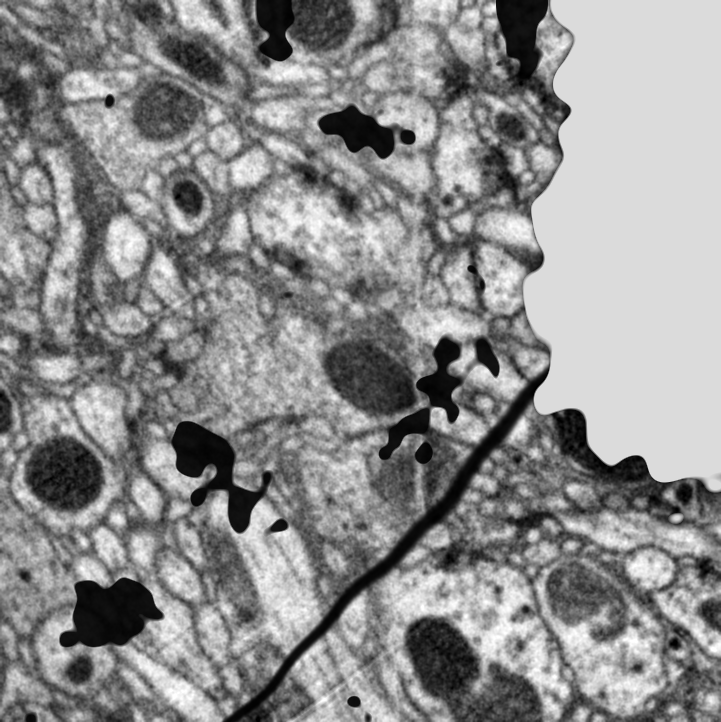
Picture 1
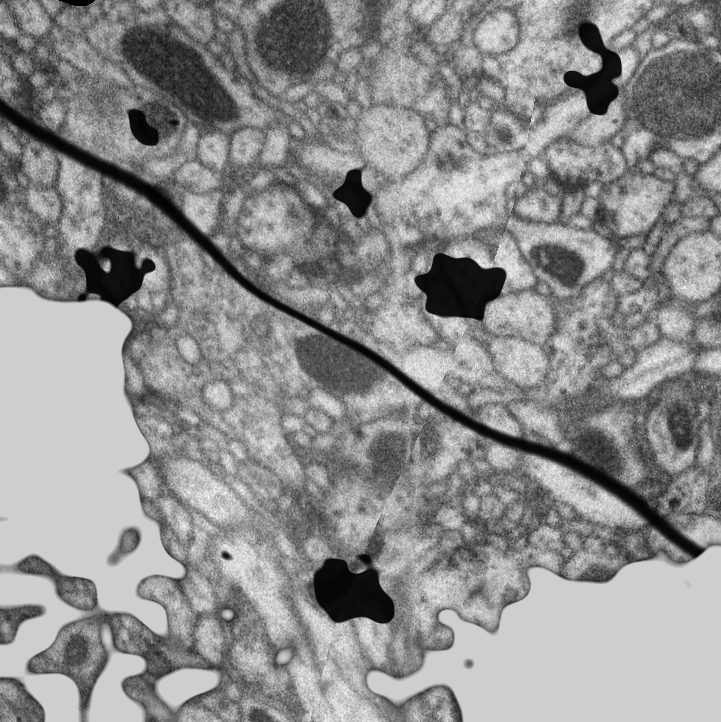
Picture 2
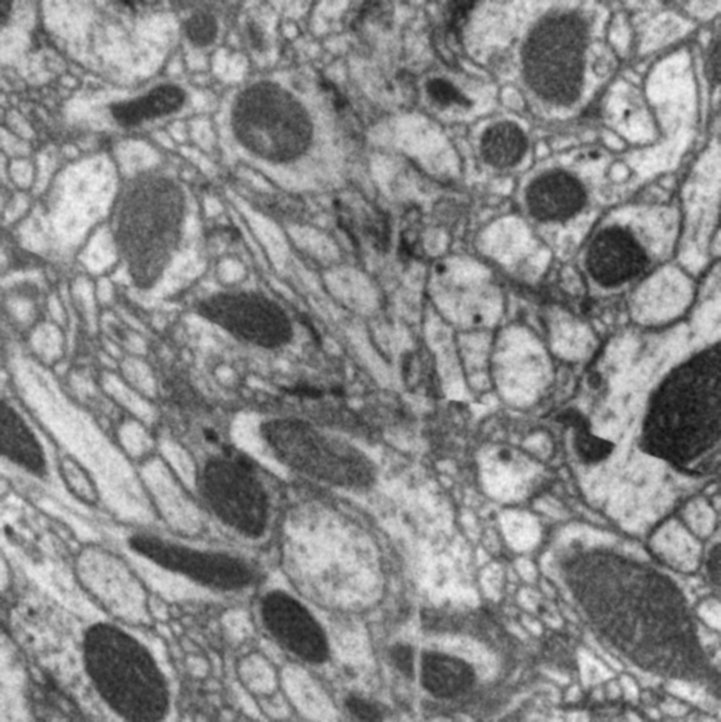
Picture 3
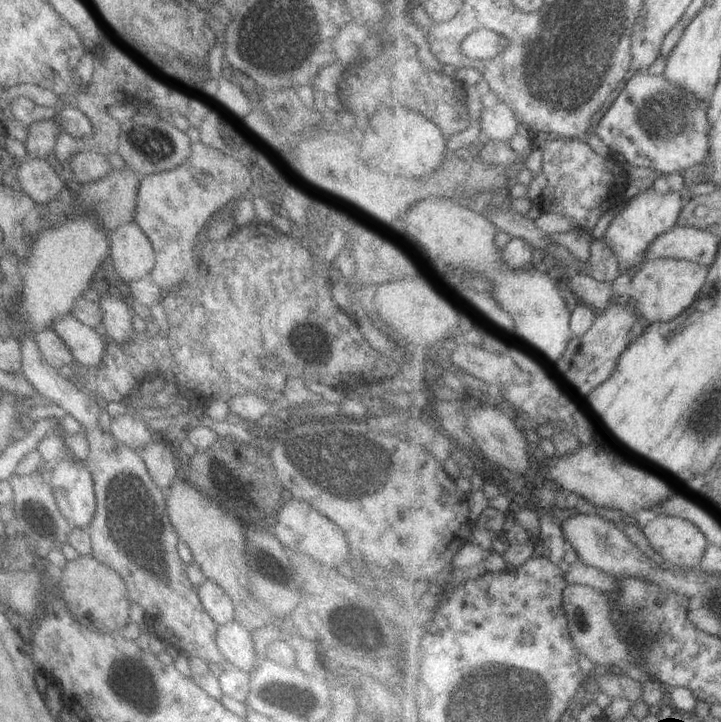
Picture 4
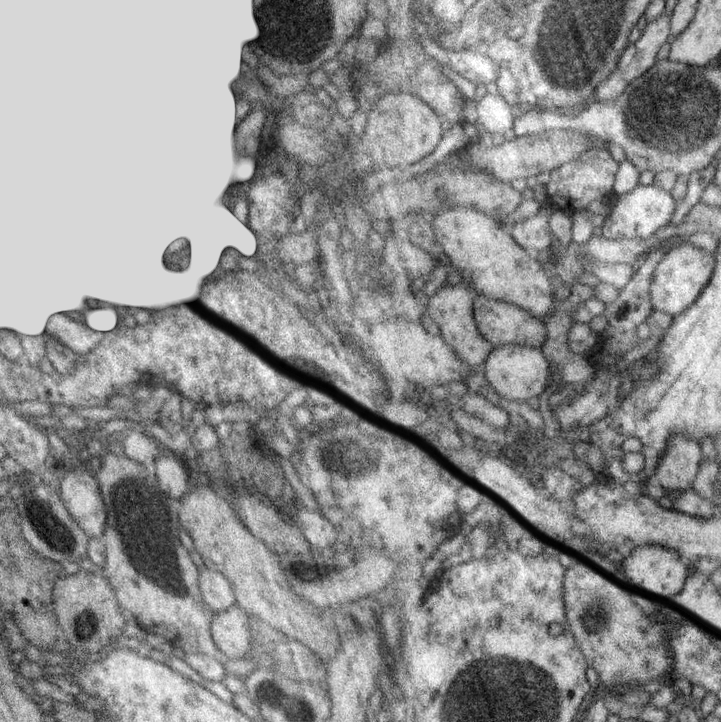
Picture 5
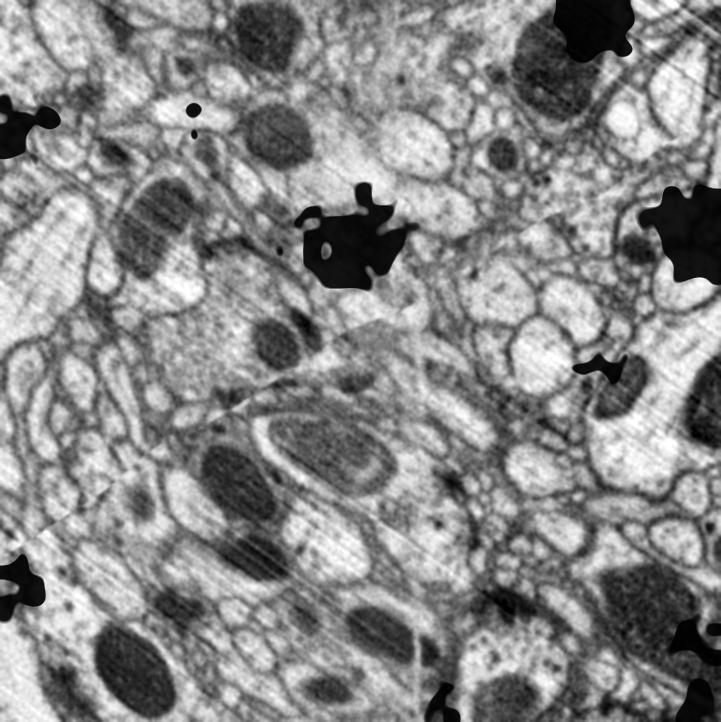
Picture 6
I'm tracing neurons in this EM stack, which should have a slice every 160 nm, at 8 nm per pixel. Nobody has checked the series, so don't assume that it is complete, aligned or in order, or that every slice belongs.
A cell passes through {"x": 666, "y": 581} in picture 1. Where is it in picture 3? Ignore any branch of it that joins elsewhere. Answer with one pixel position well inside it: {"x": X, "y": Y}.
{"x": 673, "y": 542}

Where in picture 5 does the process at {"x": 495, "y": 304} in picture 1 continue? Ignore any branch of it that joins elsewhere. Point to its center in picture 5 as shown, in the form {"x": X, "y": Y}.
{"x": 497, "y": 267}

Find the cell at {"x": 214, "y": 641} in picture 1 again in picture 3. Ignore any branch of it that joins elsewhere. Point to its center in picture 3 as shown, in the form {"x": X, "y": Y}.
{"x": 258, "y": 676}

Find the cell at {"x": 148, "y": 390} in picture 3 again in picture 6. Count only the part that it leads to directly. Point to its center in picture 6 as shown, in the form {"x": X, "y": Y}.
{"x": 111, "y": 424}

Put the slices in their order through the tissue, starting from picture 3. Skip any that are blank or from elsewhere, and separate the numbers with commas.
3, 6, 4, 5, 2, 1

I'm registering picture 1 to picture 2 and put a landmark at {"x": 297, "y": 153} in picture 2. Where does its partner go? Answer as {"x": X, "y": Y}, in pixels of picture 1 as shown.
{"x": 312, "y": 137}

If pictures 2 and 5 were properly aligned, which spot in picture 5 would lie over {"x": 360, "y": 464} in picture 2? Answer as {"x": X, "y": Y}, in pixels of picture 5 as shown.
{"x": 366, "y": 448}

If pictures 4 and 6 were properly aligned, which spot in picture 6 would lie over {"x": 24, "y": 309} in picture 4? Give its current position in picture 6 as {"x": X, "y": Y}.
{"x": 6, "y": 325}

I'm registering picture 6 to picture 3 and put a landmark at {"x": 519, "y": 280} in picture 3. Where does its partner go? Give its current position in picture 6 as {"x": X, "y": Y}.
{"x": 543, "y": 276}

